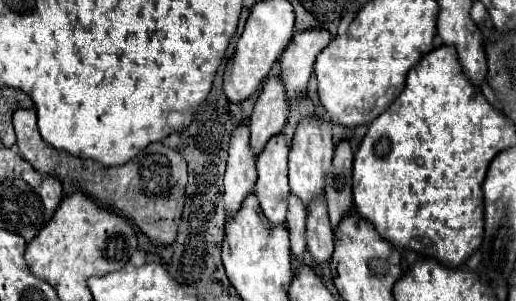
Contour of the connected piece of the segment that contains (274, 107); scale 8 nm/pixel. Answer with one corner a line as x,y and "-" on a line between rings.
268,78
250,116
250,146
254,154
260,154
264,144
278,132
282,132
288,120
288,96
280,78

